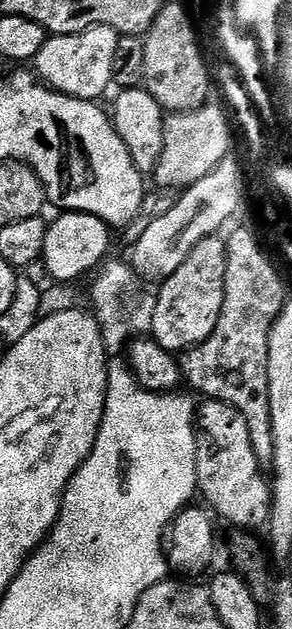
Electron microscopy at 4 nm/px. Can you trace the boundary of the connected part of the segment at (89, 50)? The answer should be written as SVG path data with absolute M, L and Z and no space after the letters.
M92 26L74 34L46 37L35 59L35 73L45 85L76 98L101 100L113 86L115 47L121 35L109 26Z

